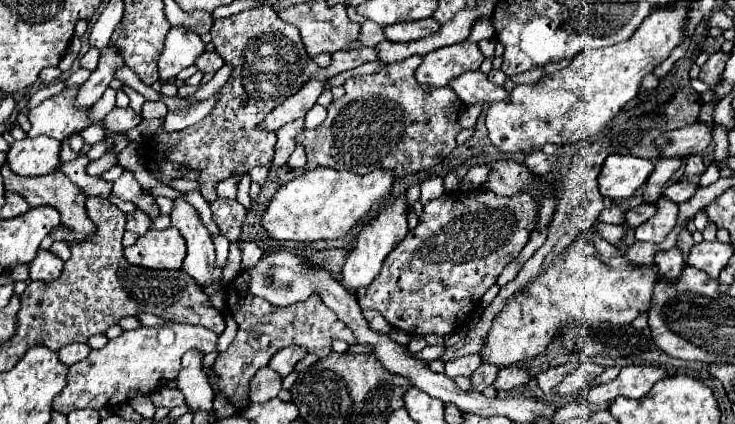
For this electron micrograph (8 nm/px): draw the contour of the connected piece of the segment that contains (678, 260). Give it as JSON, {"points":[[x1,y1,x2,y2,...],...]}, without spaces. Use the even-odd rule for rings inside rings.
{"points":[[674,247,668,251,658,251,654,257,654,263,658,265,660,273,666,275,668,281,674,281,680,275,680,269,684,265,684,257,682,257,682,251,678,247]]}

